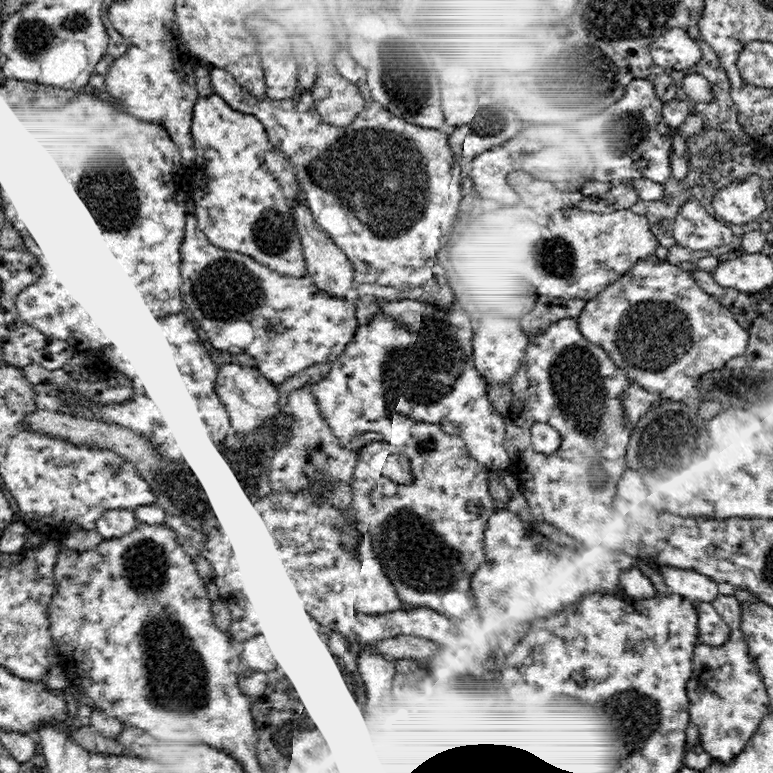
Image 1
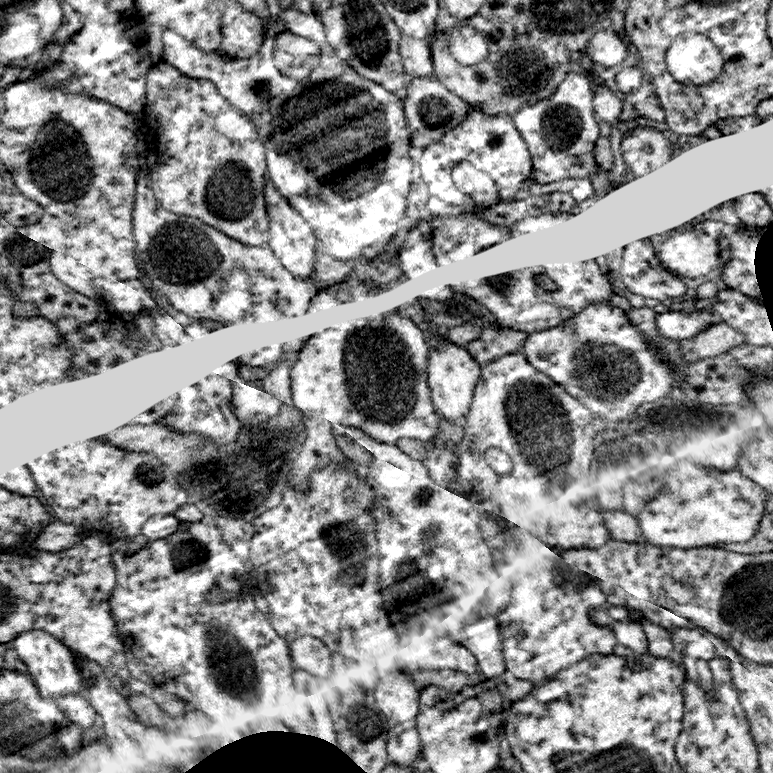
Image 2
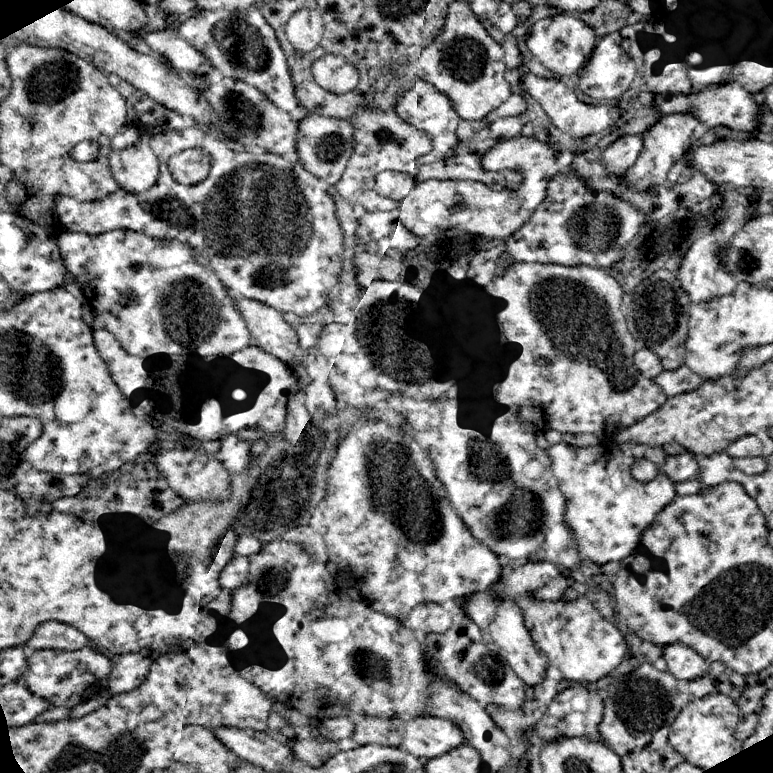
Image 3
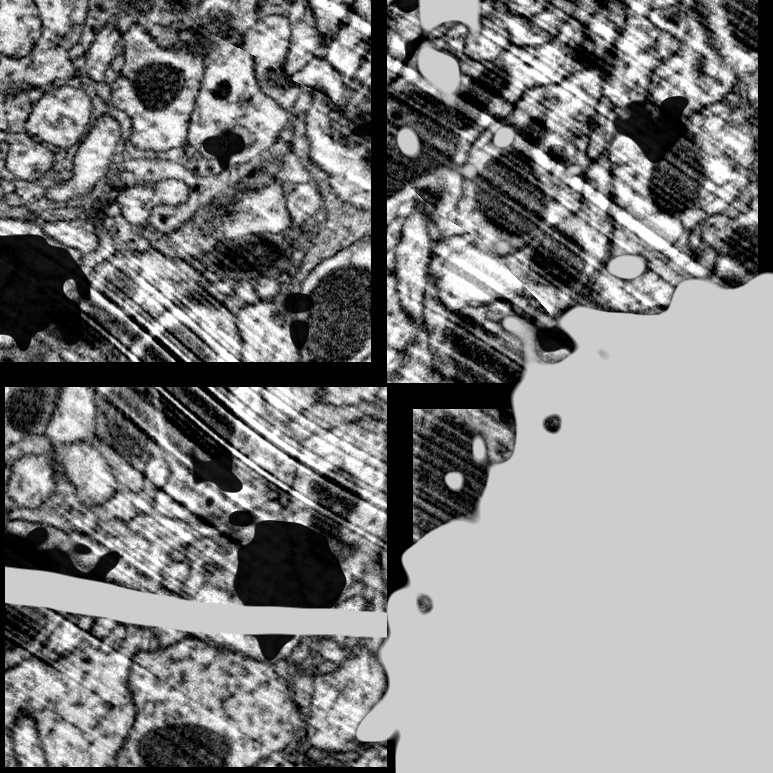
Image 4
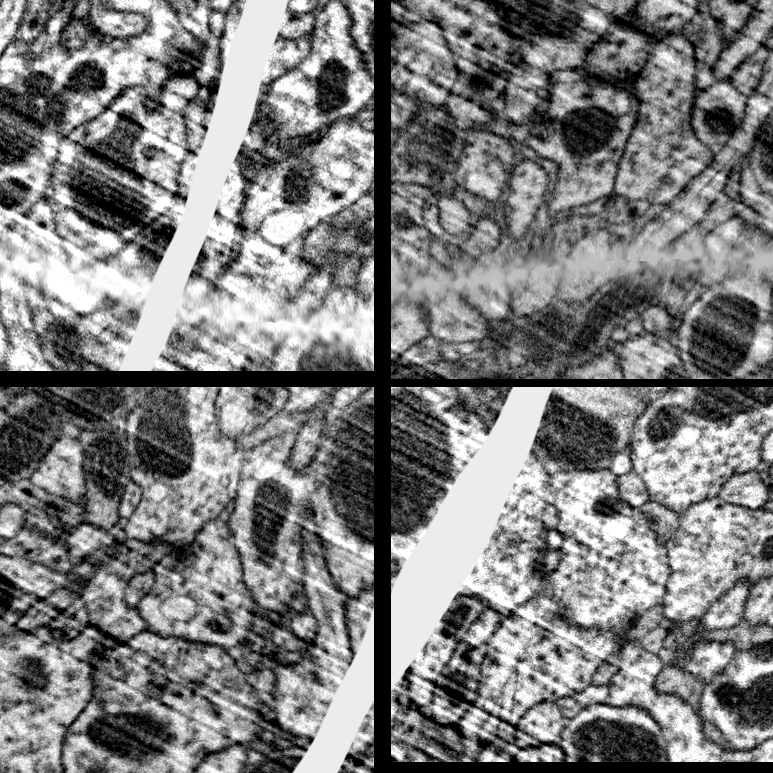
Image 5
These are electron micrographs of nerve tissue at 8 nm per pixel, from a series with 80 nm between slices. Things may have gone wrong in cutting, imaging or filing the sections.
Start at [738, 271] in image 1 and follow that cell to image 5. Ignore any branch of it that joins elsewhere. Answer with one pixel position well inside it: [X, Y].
[493, 299]

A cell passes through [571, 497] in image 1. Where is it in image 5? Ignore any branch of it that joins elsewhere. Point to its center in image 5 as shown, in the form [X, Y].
[184, 473]

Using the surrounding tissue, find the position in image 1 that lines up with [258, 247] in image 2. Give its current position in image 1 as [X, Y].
[295, 281]

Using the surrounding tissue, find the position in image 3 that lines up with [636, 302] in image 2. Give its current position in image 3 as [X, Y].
[585, 146]

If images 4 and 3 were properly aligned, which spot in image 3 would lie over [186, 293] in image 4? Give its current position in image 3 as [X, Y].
[530, 259]

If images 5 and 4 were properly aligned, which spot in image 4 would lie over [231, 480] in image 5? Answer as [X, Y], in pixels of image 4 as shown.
[288, 475]

